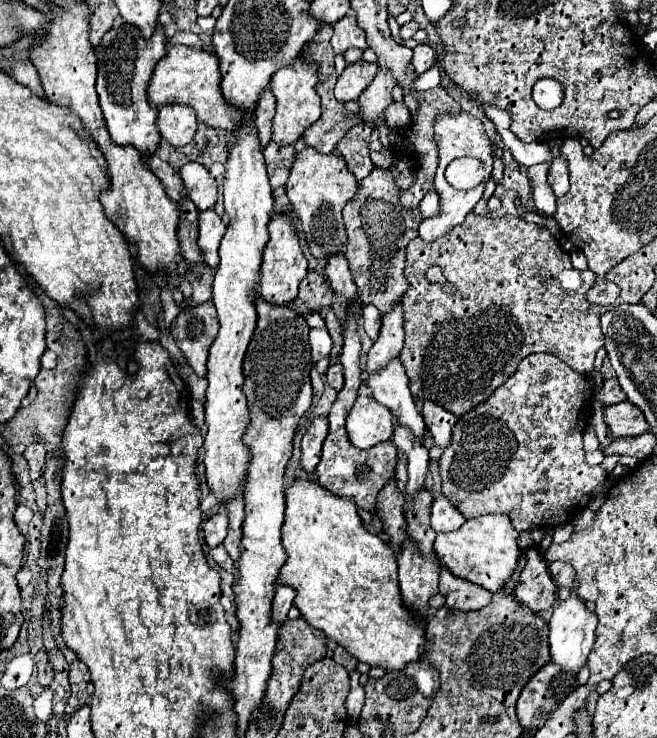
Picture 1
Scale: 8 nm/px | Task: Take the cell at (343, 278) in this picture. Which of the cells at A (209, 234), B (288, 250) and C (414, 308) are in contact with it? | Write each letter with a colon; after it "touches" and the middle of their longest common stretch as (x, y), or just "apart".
A: apart
B: apart
C: apart

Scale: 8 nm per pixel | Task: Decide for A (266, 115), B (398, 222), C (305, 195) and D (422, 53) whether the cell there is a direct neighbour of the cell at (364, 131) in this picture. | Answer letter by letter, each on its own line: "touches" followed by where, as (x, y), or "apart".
A: apart
B: touches (366, 175)
C: touches (346, 165)
D: apart

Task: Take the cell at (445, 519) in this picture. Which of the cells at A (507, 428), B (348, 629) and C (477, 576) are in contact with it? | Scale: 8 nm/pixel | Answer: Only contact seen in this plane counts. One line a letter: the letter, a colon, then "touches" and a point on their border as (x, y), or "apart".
A: touches (454, 506)
B: apart
C: touches (453, 530)

